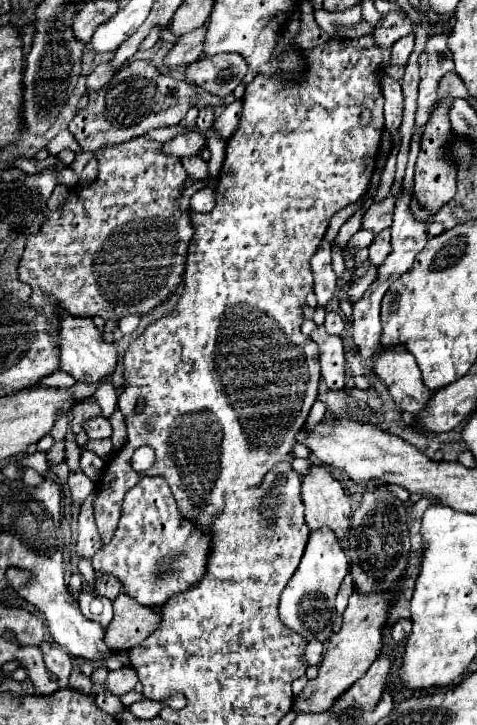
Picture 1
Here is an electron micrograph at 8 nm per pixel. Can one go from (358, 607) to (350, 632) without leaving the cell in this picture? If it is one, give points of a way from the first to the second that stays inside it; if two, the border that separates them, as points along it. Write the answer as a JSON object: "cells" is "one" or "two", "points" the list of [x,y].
{"cells":"one","points":[[356,620]]}

